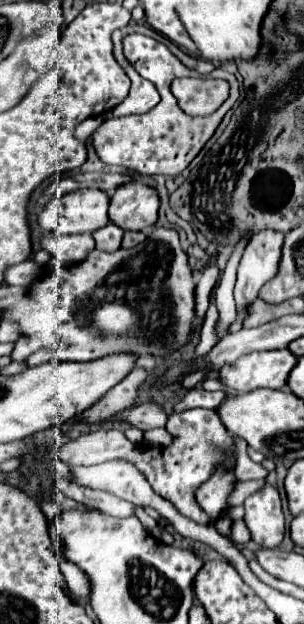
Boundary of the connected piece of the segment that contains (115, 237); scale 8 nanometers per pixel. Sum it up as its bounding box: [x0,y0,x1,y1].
[95,222,123,252]

